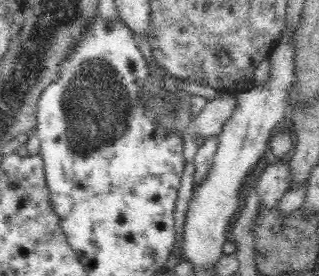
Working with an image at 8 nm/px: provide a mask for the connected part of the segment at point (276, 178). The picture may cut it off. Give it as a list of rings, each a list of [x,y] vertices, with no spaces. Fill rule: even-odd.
[[[278,160],[268,163],[259,178],[260,206],[266,208],[277,206],[284,193],[288,193],[294,183],[295,173],[291,161]]]

